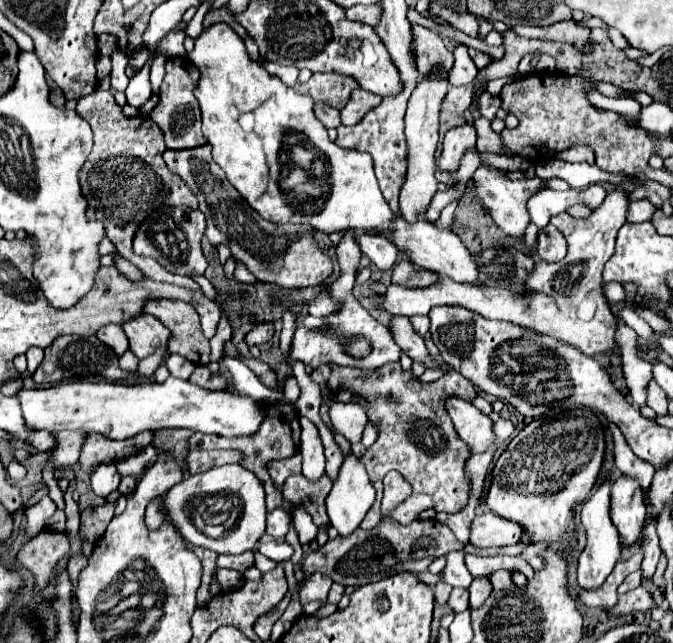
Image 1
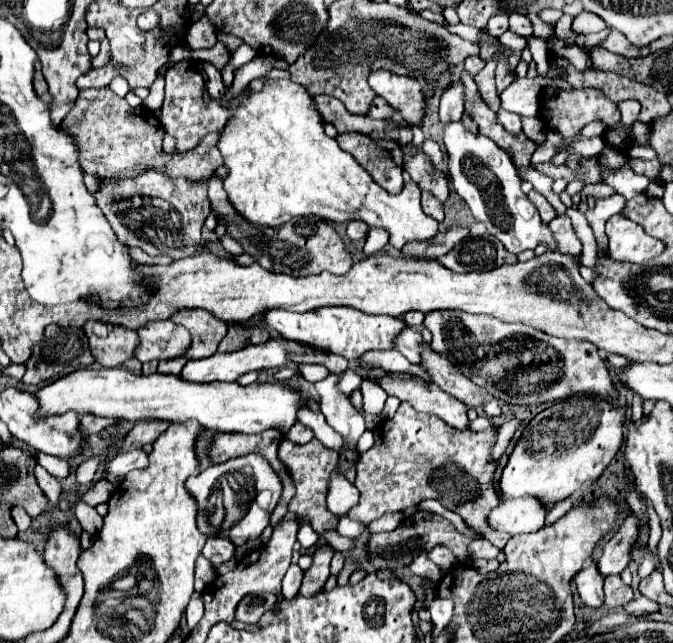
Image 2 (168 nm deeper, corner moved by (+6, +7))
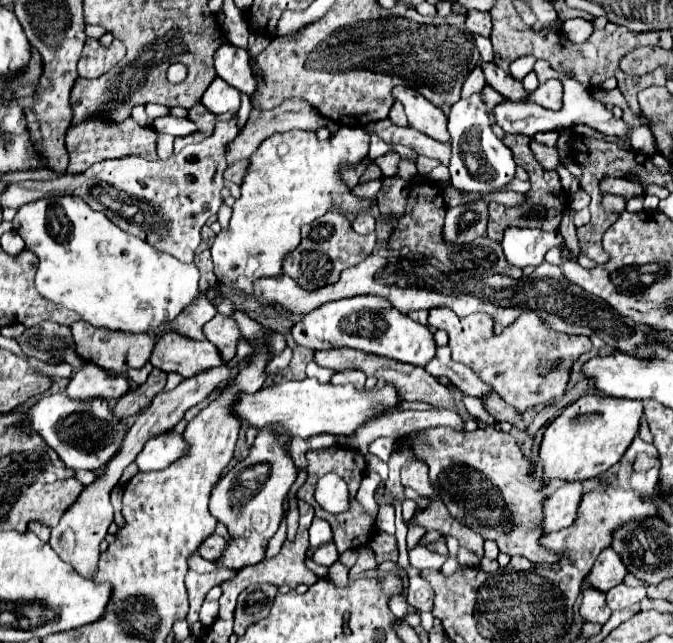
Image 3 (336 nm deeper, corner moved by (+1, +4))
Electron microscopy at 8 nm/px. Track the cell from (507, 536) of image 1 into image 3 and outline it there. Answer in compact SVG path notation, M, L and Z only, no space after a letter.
M568 482L546 498L544 520L542 520L542 528L546 534L554 530L562 530L576 520L582 494L584 494L584 486L580 482Z

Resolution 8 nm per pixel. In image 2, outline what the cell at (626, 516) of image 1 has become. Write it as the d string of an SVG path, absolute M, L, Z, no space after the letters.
M627 511L623 525L619 525L613 537L607 543L603 543L601 555L597 557L597 567L601 575L607 577L613 573L621 573L629 565L633 547L637 543L637 535L639 535L637 519L631 511Z

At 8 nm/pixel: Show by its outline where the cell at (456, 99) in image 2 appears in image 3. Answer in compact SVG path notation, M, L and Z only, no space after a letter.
M476 66L476 68L470 72L470 76L466 78L466 82L464 82L462 98L472 96L474 92L480 92L484 86L486 86L486 82L484 82L484 72L482 72L482 68L480 68L480 66Z

